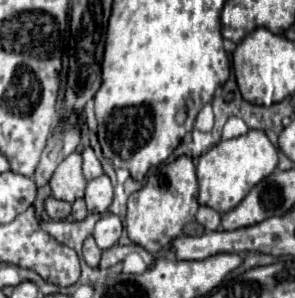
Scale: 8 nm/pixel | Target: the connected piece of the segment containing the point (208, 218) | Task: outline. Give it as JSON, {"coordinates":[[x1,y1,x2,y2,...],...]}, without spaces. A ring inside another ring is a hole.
{"coordinates":[[200,206,196,214,198,224,202,224,206,230,220,230,220,214,208,206]]}

